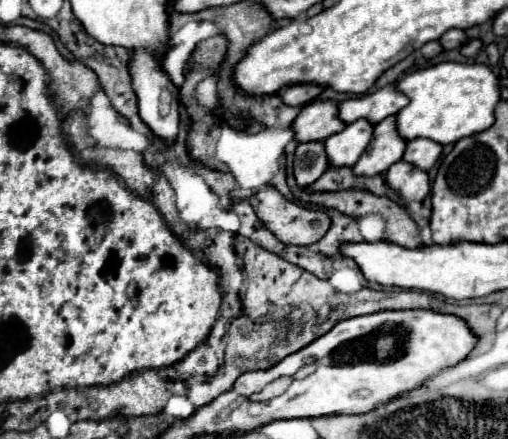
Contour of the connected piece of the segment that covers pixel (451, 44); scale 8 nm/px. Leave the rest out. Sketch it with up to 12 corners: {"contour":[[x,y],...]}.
{"contour":[[462,29],[440,37],[444,49],[460,49],[468,37]]}

